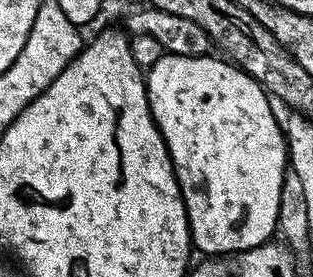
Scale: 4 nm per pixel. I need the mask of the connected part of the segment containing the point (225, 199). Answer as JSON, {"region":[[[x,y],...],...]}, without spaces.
{"region":[[[164,54],[157,62],[147,69],[145,76],[145,89],[149,95],[149,109],[153,115],[153,121],[157,123],[157,129],[165,140],[169,151],[169,157],[173,163],[173,169],[177,175],[177,181],[181,187],[181,197],[187,210],[189,219],[189,233],[193,239],[193,248],[205,253],[209,258],[225,258],[228,252],[240,254],[258,248],[260,244],[270,243],[278,231],[277,219],[279,218],[279,196],[283,190],[283,178],[287,171],[287,137],[283,131],[282,121],[277,121],[273,113],[274,105],[268,92],[262,88],[261,83],[253,76],[248,76],[240,66],[228,59],[216,60],[216,55],[206,56],[177,56]]]}

